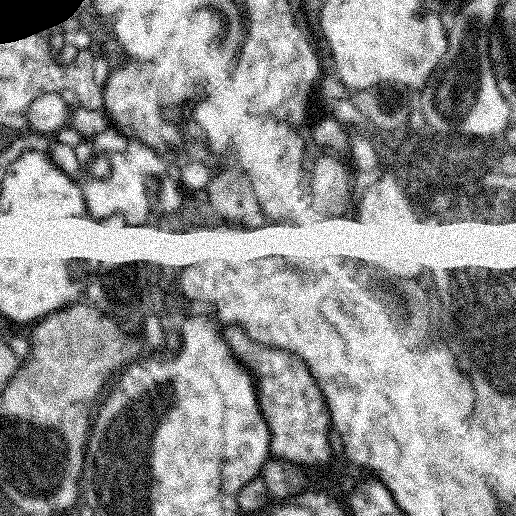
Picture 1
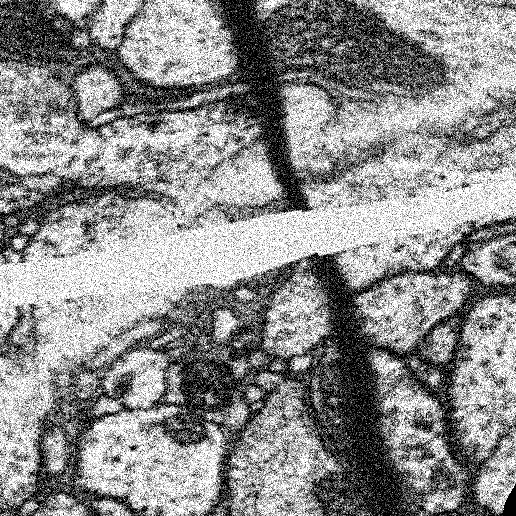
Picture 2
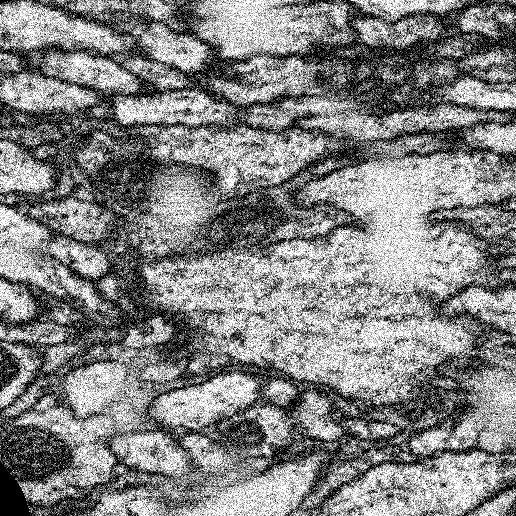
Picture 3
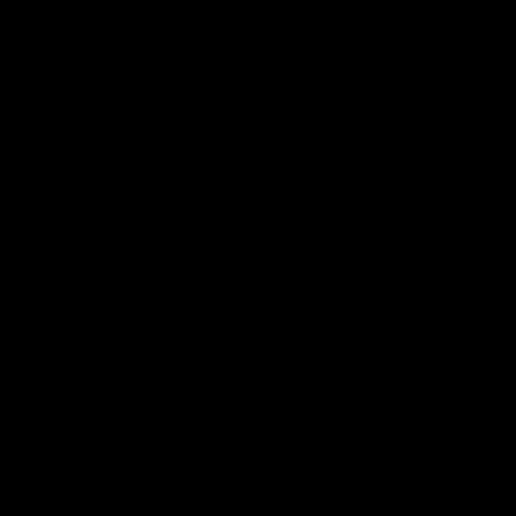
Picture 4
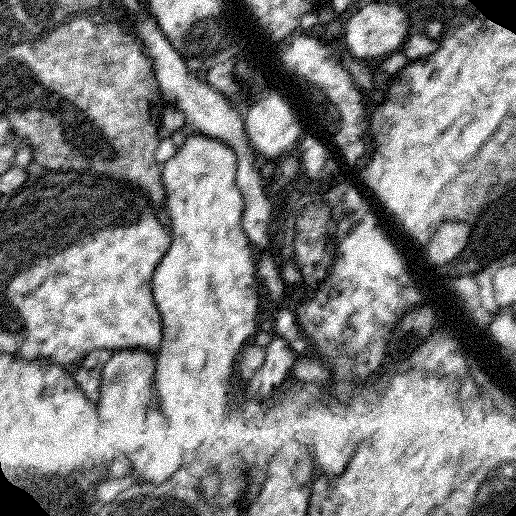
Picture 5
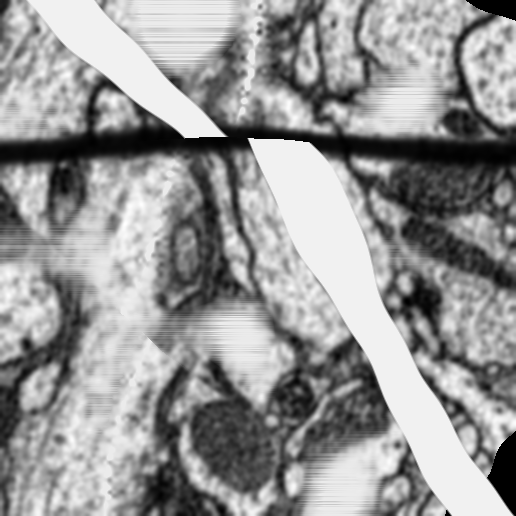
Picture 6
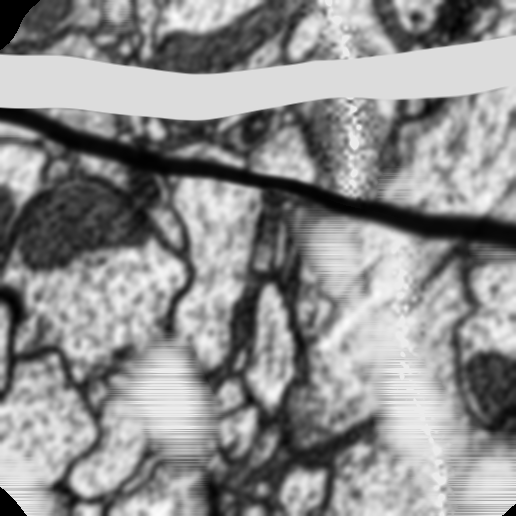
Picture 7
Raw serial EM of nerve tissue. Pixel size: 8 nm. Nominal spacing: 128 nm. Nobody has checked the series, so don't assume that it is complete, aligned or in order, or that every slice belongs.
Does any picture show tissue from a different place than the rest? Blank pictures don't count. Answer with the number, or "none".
3

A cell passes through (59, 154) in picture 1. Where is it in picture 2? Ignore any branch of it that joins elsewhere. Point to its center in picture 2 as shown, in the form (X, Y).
(103, 405)

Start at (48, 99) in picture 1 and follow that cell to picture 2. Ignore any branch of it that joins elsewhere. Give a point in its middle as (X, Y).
(54, 445)

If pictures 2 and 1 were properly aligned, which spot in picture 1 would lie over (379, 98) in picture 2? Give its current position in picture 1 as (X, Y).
(454, 340)

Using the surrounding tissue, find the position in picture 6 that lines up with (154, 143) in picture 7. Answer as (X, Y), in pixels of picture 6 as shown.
(414, 342)

